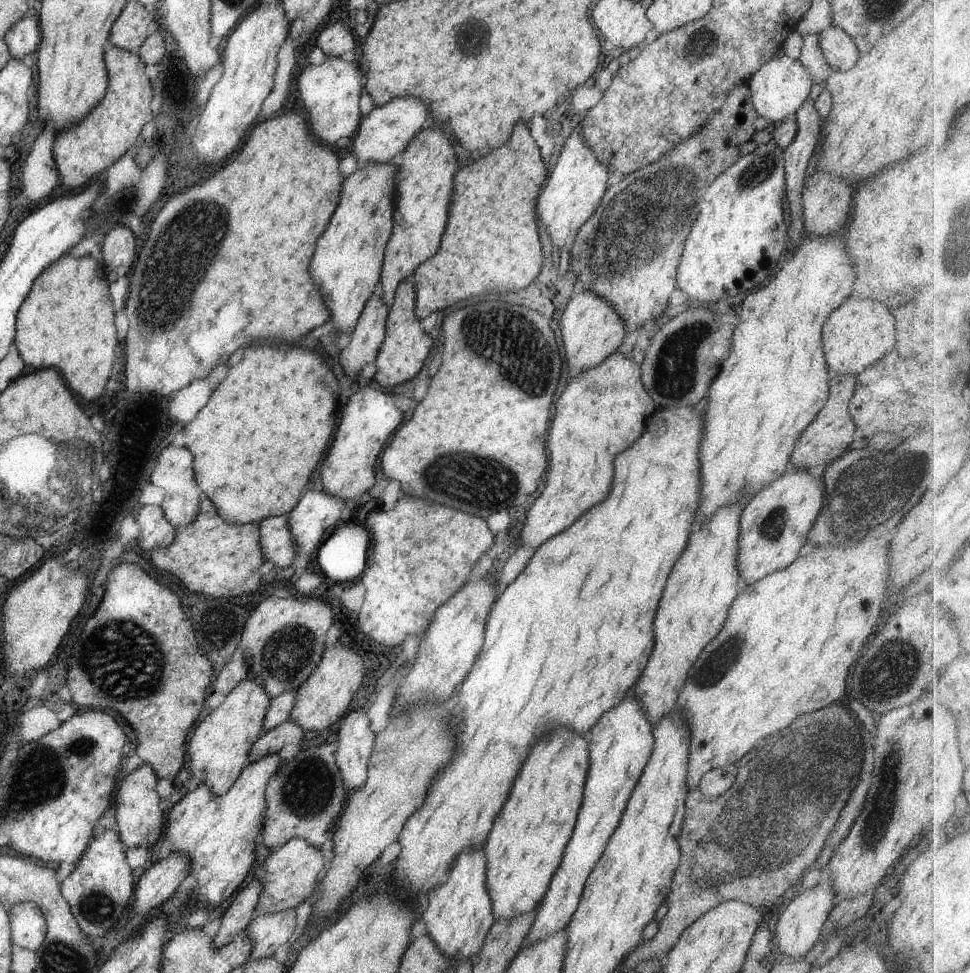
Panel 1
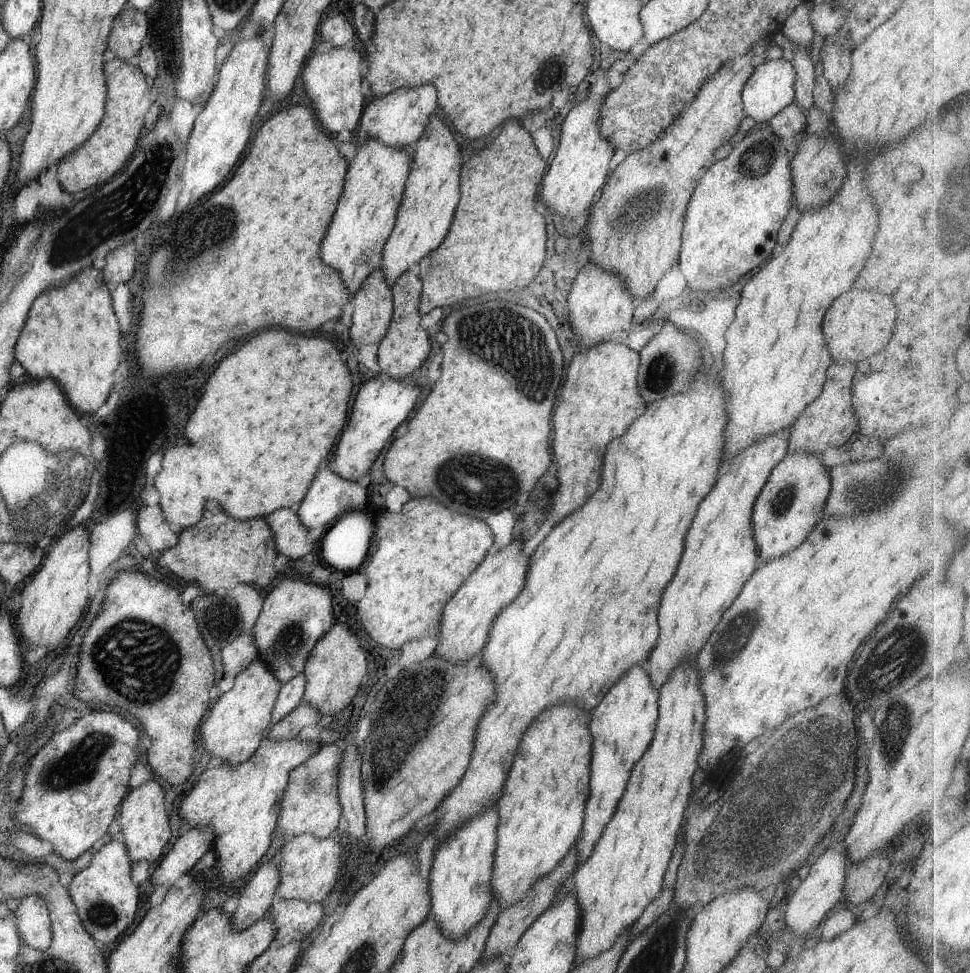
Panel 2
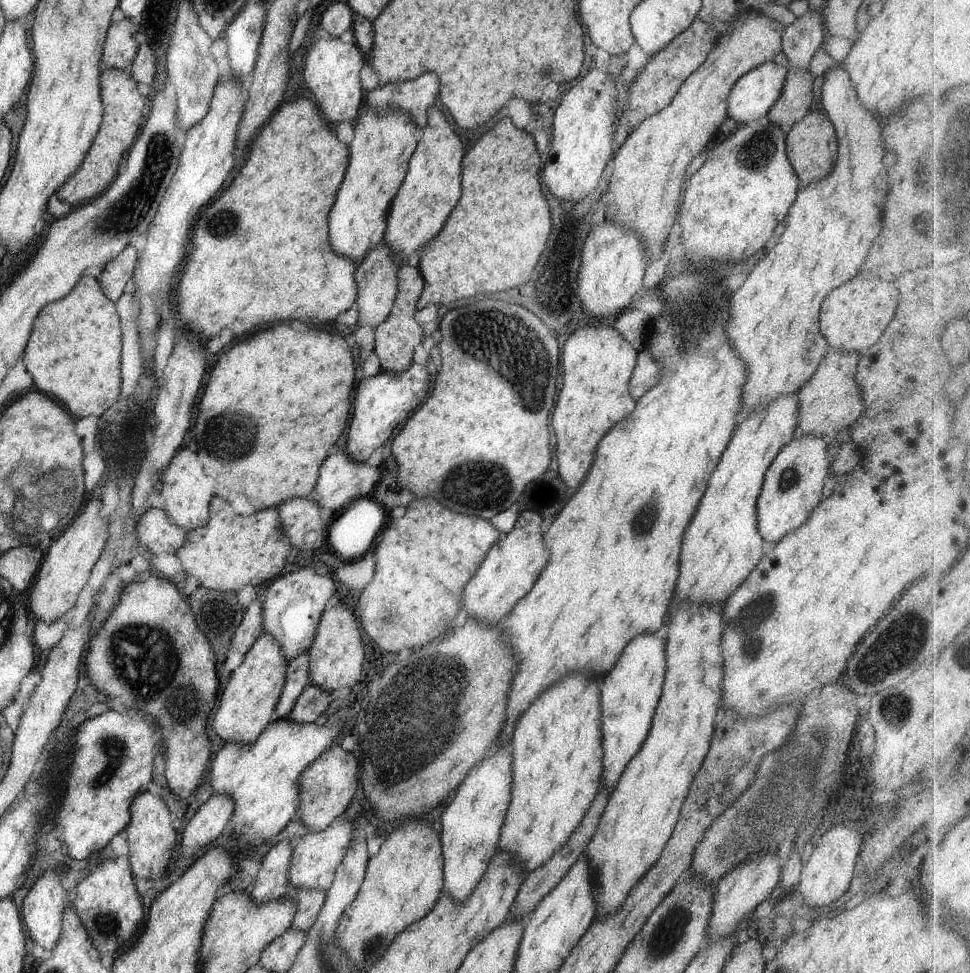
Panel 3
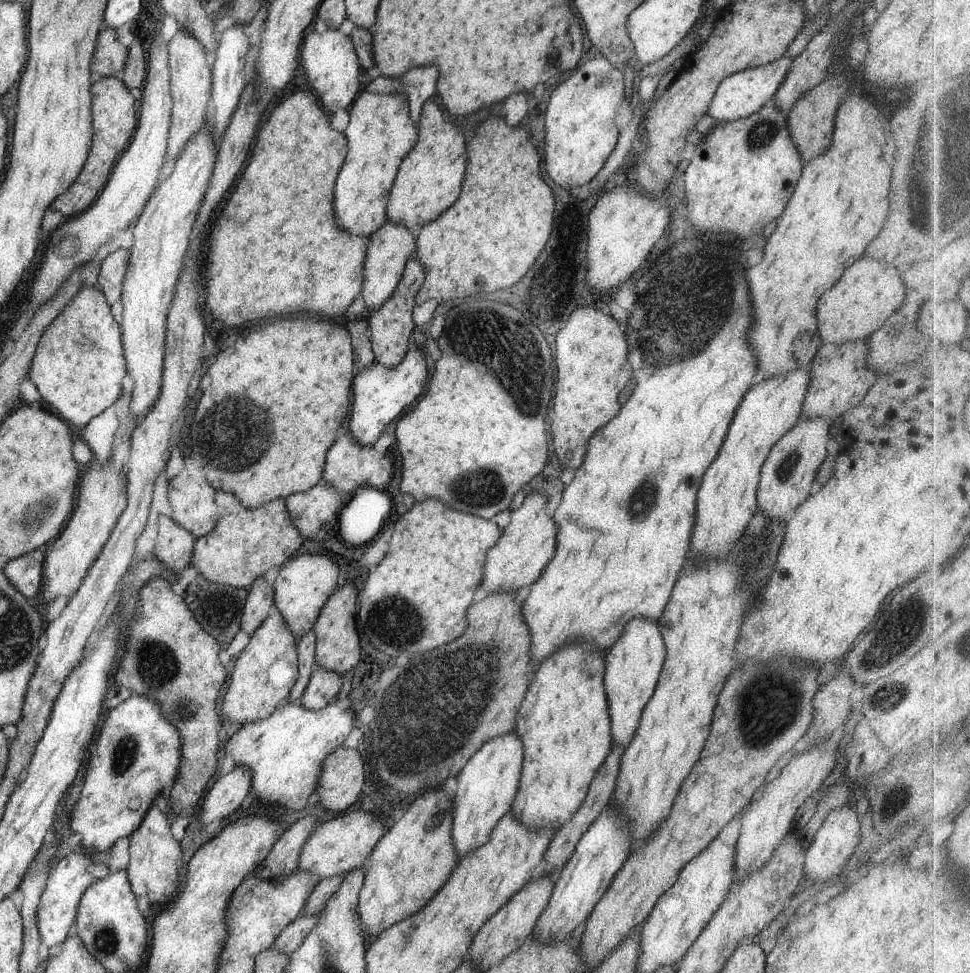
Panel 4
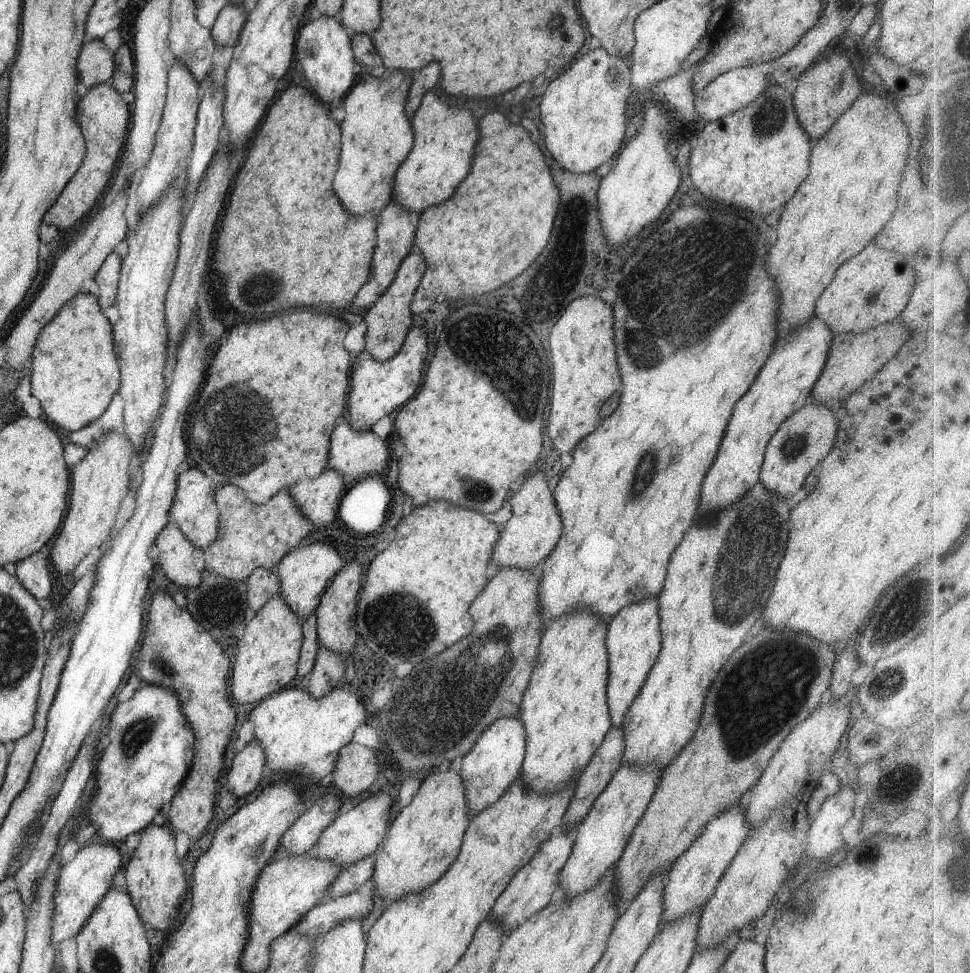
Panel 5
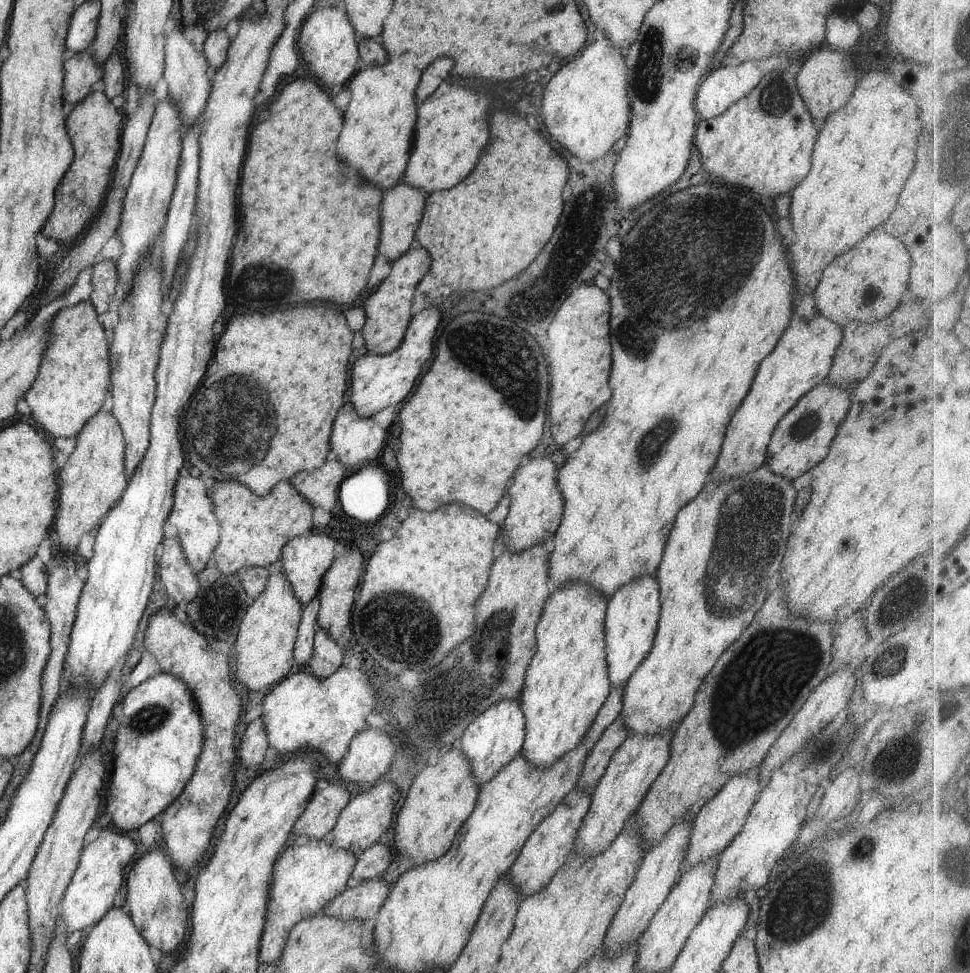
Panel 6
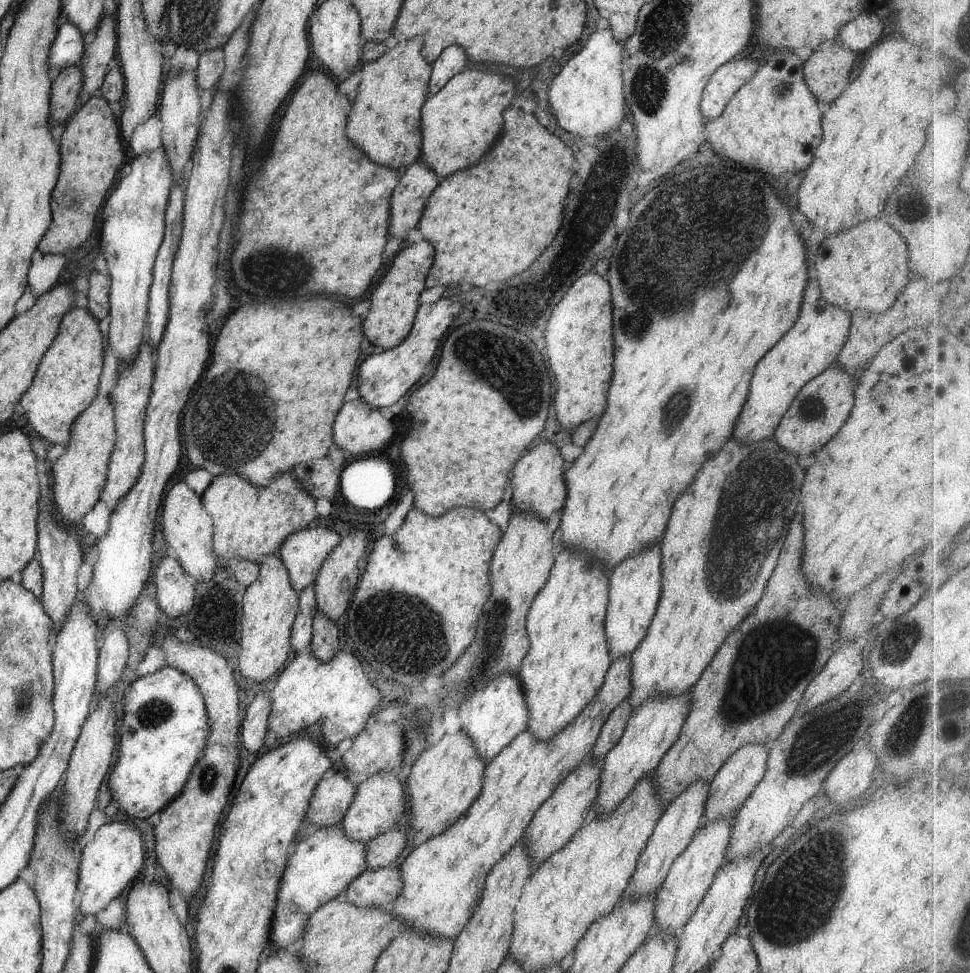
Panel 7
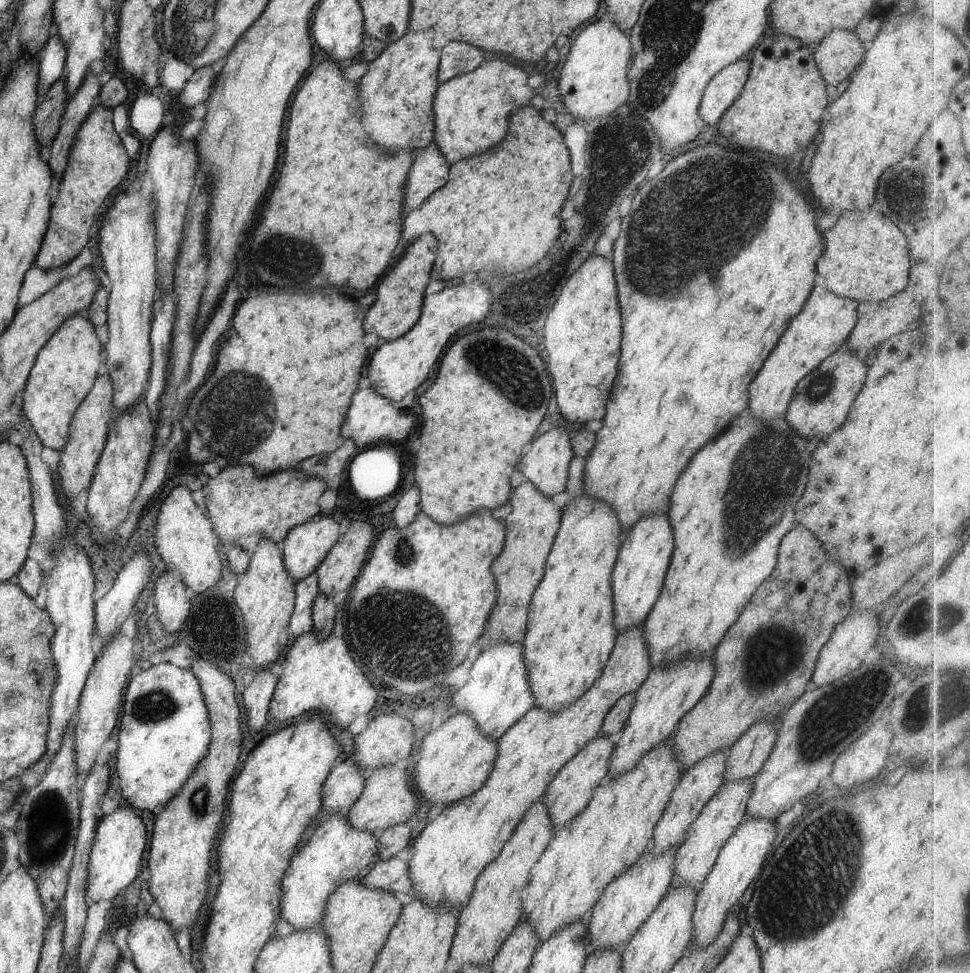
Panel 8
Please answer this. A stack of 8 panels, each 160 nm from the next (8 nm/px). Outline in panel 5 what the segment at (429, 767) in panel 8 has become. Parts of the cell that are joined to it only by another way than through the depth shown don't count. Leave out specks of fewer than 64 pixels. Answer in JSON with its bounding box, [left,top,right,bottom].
[370,771,471,901]

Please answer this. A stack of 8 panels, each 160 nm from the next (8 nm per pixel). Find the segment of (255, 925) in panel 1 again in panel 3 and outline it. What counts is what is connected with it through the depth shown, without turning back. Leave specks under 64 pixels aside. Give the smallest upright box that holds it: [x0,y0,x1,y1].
[285,888,326,931]

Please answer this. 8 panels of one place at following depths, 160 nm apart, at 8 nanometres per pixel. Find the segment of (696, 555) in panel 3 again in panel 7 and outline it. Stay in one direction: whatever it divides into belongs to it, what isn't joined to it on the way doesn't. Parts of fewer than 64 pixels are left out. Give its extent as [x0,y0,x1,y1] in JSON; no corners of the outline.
[734,278,851,445]

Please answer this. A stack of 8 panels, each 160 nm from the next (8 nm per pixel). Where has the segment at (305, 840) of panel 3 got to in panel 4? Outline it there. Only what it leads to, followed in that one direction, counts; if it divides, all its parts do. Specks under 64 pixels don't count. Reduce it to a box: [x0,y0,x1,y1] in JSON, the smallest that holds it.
[297,810,386,879]

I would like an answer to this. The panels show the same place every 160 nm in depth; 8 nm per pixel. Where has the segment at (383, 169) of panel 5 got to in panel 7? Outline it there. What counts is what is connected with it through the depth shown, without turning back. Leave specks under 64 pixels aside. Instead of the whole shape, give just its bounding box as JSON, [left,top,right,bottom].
[346,40,466,170]

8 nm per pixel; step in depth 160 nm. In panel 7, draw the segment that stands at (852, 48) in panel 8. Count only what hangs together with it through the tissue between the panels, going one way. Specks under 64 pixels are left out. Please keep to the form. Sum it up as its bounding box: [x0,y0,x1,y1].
[803,40,860,104]

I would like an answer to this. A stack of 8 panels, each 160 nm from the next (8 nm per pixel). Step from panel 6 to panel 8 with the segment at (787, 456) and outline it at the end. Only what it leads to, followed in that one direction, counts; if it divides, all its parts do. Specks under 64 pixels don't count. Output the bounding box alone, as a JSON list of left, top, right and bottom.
[784,344,867,440]

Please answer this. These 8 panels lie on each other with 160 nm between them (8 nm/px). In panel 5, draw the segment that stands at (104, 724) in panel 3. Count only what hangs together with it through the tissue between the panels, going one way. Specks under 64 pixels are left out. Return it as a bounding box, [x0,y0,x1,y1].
[88,685,195,845]

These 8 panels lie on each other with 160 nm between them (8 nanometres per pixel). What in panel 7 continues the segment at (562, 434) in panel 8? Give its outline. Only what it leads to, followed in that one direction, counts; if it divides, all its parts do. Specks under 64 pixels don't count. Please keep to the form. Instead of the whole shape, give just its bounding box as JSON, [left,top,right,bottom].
[508,443,567,522]

